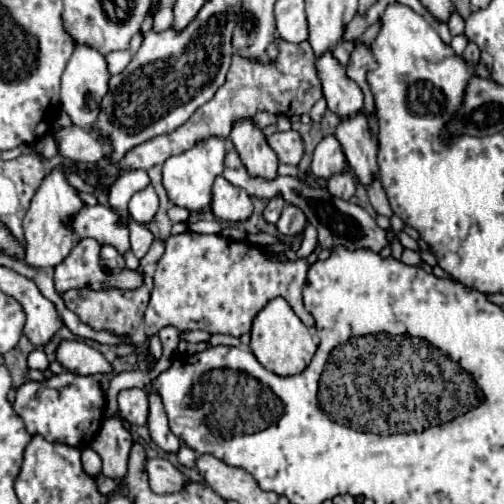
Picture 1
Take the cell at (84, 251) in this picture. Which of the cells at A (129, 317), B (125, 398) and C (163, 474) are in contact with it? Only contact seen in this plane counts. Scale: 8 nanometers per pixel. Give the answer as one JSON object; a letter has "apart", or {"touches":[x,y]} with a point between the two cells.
{"A":{"touches":[103,288]},"B":"apart","C":"apart"}

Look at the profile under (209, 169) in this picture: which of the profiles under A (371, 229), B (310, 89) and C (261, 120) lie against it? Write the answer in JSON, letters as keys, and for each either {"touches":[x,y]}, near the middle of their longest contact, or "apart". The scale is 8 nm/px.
{"A":{"touches":[223,162]},"B":{"touches":[193,146]},"C":"apart"}

